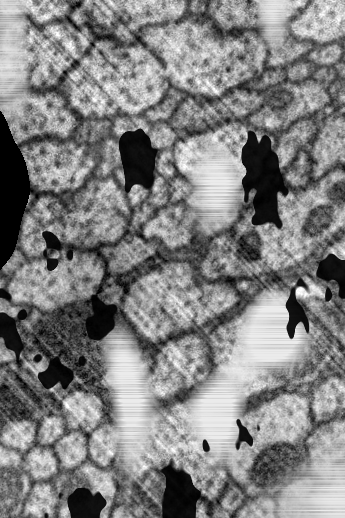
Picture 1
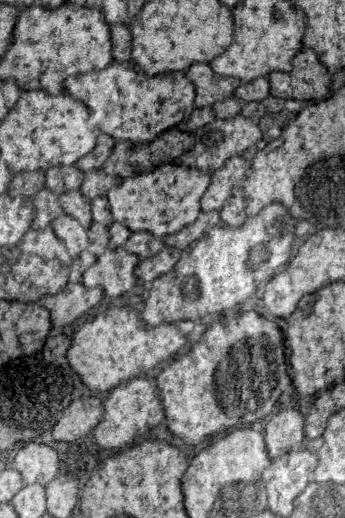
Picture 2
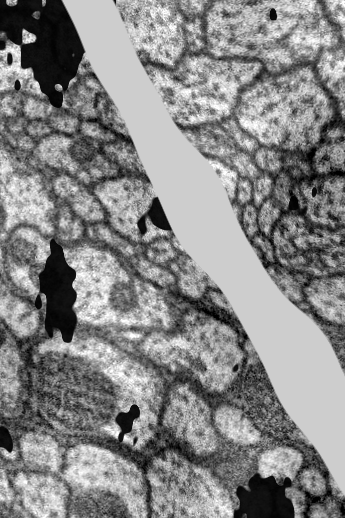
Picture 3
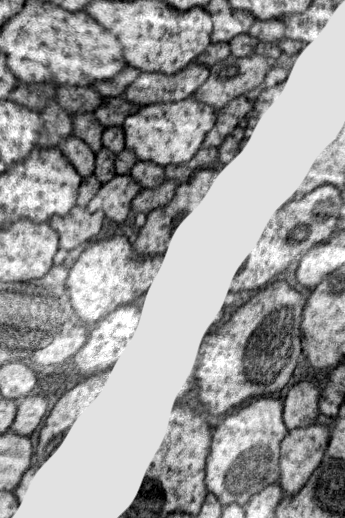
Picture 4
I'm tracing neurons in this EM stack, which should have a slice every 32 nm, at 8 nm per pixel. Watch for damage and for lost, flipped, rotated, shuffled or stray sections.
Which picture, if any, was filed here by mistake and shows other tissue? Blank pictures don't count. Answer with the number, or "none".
none

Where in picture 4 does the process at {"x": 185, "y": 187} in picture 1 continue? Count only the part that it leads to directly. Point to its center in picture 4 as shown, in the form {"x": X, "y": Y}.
{"x": 124, "y": 162}

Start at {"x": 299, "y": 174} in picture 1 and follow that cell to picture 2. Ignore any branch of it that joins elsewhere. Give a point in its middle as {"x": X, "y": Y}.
{"x": 233, "y": 214}

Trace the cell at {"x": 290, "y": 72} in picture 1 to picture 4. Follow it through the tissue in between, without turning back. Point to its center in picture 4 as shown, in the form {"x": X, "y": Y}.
{"x": 242, "y": 46}

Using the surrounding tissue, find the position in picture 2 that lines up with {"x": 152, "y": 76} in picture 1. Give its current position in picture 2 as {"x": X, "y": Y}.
{"x": 82, "y": 124}

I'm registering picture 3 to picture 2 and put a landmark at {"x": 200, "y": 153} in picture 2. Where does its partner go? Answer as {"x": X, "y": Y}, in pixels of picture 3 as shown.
{"x": 98, "y": 164}

